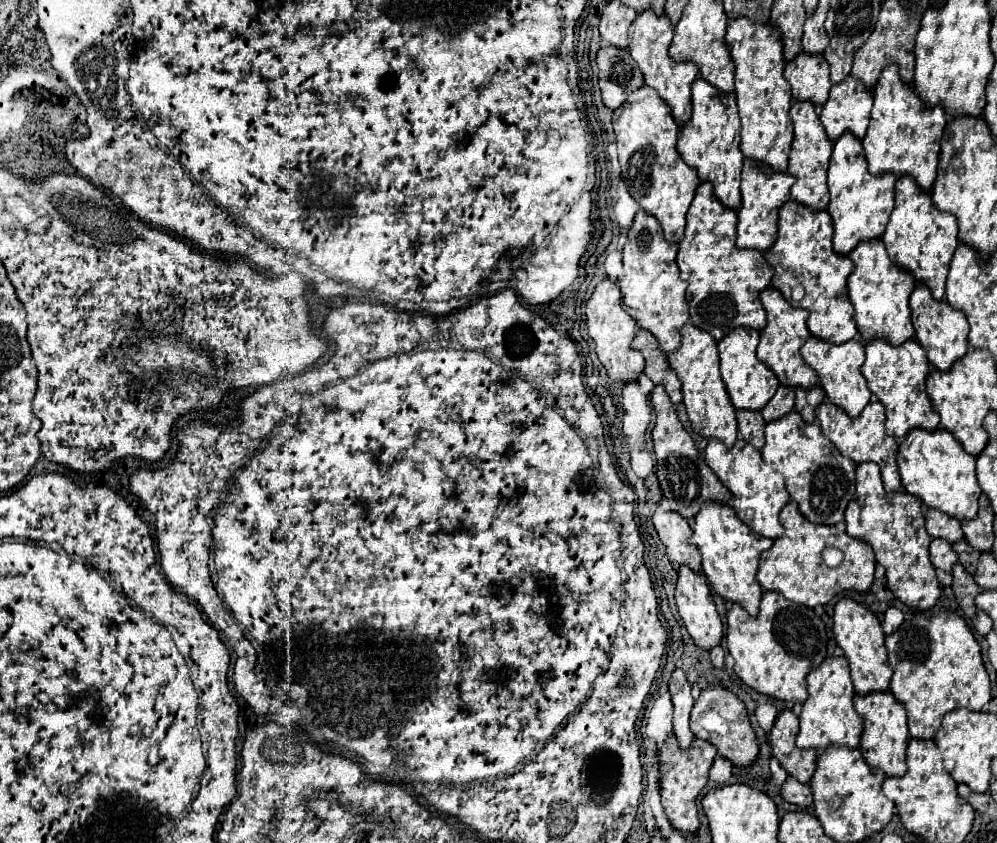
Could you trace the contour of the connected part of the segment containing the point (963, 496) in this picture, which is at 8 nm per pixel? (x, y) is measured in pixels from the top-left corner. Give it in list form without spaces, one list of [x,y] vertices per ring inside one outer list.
[[[911,429],[899,443],[897,465],[903,489],[917,495],[927,507],[939,509],[957,519],[977,515],[981,487],[975,477],[975,457],[969,455],[947,429]]]

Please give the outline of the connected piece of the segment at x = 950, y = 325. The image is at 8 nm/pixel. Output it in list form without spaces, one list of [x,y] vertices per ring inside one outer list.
[[[917,283],[909,305],[911,305],[911,313],[913,313],[915,339],[925,347],[927,359],[931,361],[931,365],[939,371],[947,371],[951,367],[951,363],[955,363],[955,359],[961,359],[963,353],[967,353],[967,349],[969,349],[969,345],[967,345],[967,331],[969,331],[967,317],[961,311],[953,309],[947,301],[933,299],[931,291],[923,283]]]

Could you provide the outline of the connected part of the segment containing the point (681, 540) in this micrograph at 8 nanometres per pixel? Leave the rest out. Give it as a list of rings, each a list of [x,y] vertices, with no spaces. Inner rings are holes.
[[[659,505],[659,511],[653,515],[653,525],[673,563],[689,565],[693,571],[701,571],[701,553],[691,541],[693,529],[685,517],[675,511],[663,511]]]

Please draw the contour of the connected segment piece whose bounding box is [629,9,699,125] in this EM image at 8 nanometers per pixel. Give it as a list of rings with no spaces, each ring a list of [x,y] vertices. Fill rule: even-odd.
[[[653,9],[641,11],[631,25],[629,53],[645,75],[645,83],[655,87],[659,97],[671,107],[673,117],[683,125],[691,117],[691,83],[699,75],[699,69],[691,61],[675,61],[669,57],[669,43],[673,39],[673,23],[667,15],[655,15]]]

